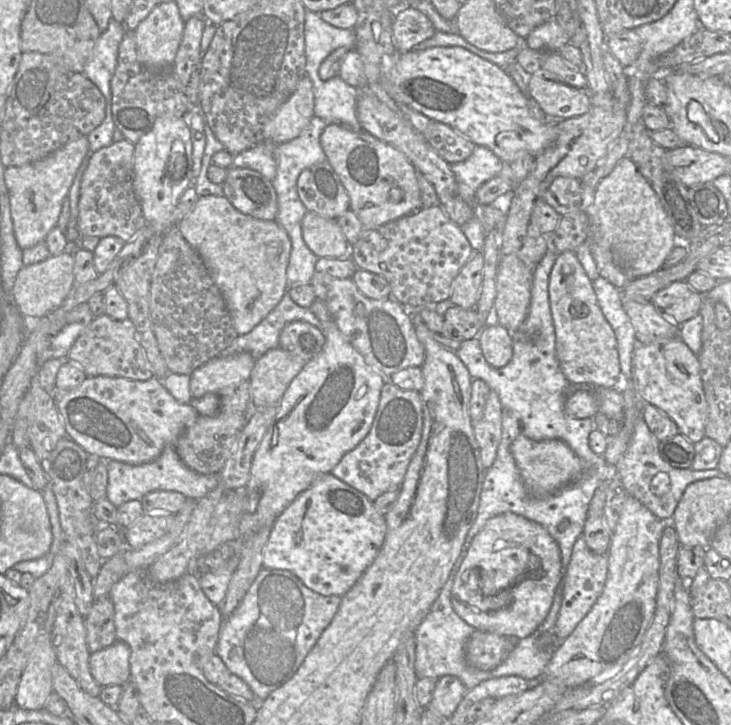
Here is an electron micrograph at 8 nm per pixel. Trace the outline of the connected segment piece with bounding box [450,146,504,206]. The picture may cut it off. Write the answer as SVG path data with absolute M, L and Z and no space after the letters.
M476 146L464 161L450 165L458 186L458 193L472 206L478 188L498 175L504 162L489 148Z

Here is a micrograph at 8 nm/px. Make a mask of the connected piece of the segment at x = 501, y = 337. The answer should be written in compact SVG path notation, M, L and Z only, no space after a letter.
M499 324L486 325L478 335L482 353L492 367L502 368L513 356L513 334Z

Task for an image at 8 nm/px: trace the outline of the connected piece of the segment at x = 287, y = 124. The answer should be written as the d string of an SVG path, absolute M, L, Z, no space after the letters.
M304 76L296 90L283 103L262 129L262 141L275 145L298 137L314 115L314 91L311 80Z

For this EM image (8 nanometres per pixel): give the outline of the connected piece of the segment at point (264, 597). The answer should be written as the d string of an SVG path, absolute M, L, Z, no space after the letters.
M262 568L238 607L228 618L223 619L215 653L230 673L249 686L259 706L272 691L293 677L331 623L341 601L340 596L323 596L312 591L287 570Z

